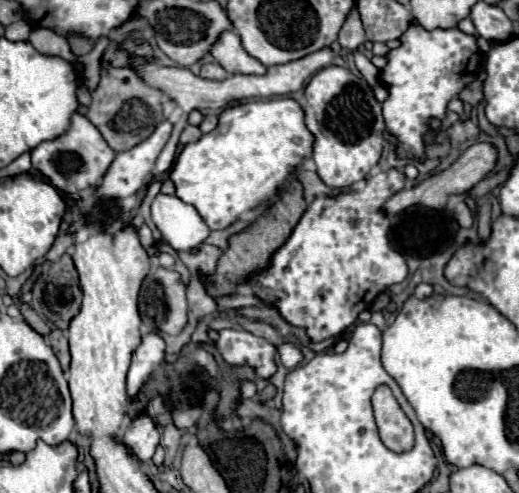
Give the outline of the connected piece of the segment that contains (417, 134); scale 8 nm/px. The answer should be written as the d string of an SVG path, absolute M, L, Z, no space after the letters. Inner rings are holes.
M420 24L410 26L402 38L402 46L390 50L388 64L380 70L380 80L390 90L388 100L382 104L386 128L398 136L398 154L406 158L424 158L424 132L430 118L444 118L446 104L476 78L480 66L480 50L474 36L458 28L424 30Z

